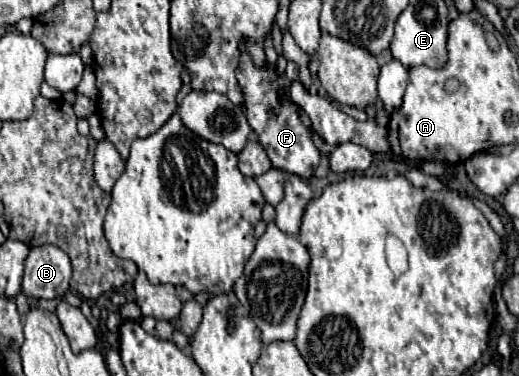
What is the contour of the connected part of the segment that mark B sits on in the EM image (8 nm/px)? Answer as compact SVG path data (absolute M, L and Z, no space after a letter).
M55 245L33 247L25 259L23 293L37 299L63 297L69 291L71 261Z

